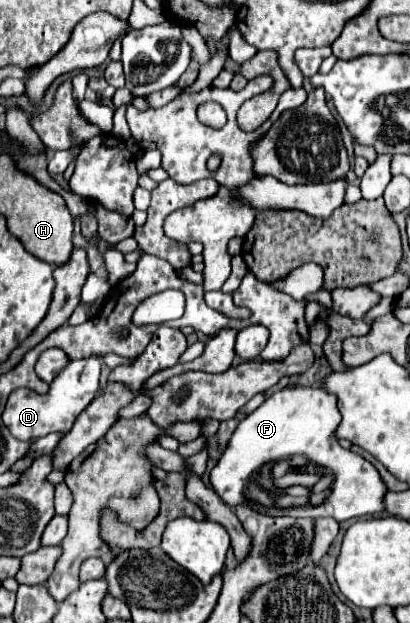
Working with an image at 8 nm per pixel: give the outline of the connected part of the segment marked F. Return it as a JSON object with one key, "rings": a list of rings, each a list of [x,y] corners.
{"rings":[[[295,387],[295,389],[281,389],[275,391],[271,397],[263,401],[251,415],[247,415],[233,431],[221,459],[211,469],[209,481],[213,491],[223,499],[225,505],[249,505],[267,515],[285,515],[277,507],[257,507],[249,499],[249,483],[251,477],[267,463],[289,461],[293,455],[301,455],[307,461],[327,469],[333,473],[331,495],[317,507],[295,507],[297,517],[333,517],[339,523],[361,517],[361,515],[375,515],[385,511],[385,493],[387,485],[383,483],[379,471],[361,455],[343,449],[339,441],[333,437],[337,425],[341,423],[341,413],[337,409],[335,395],[321,391],[319,387]]]}

